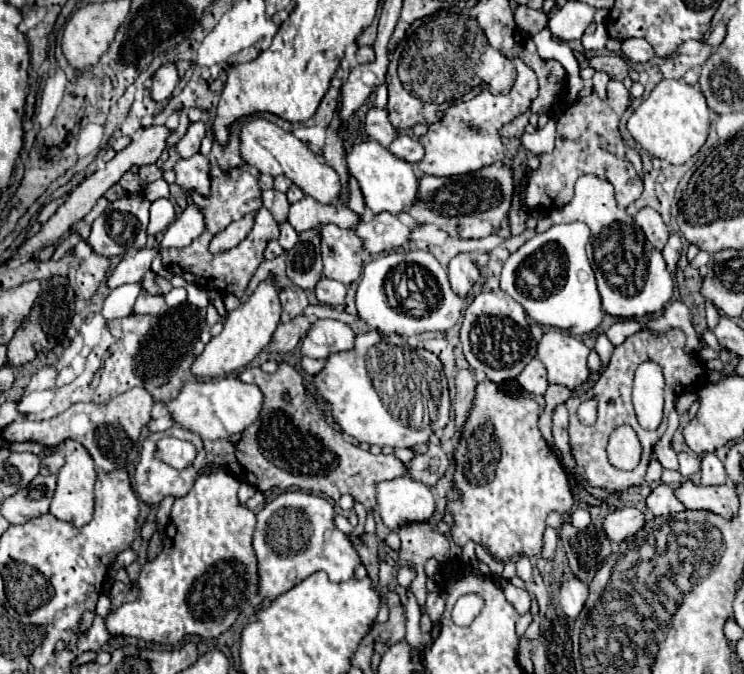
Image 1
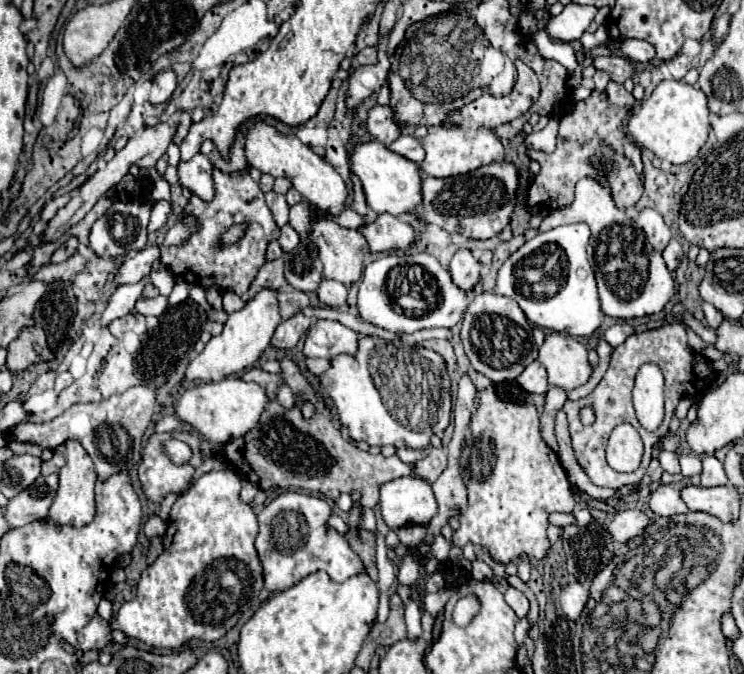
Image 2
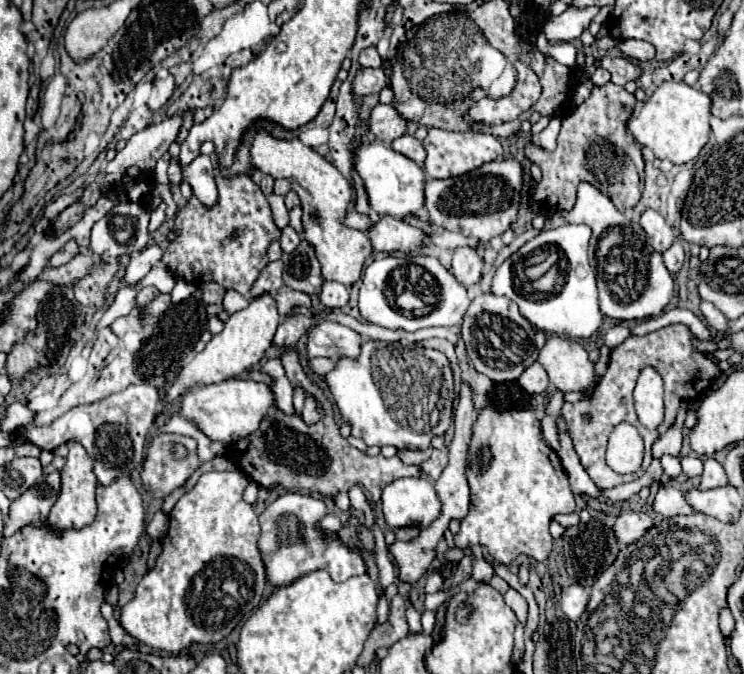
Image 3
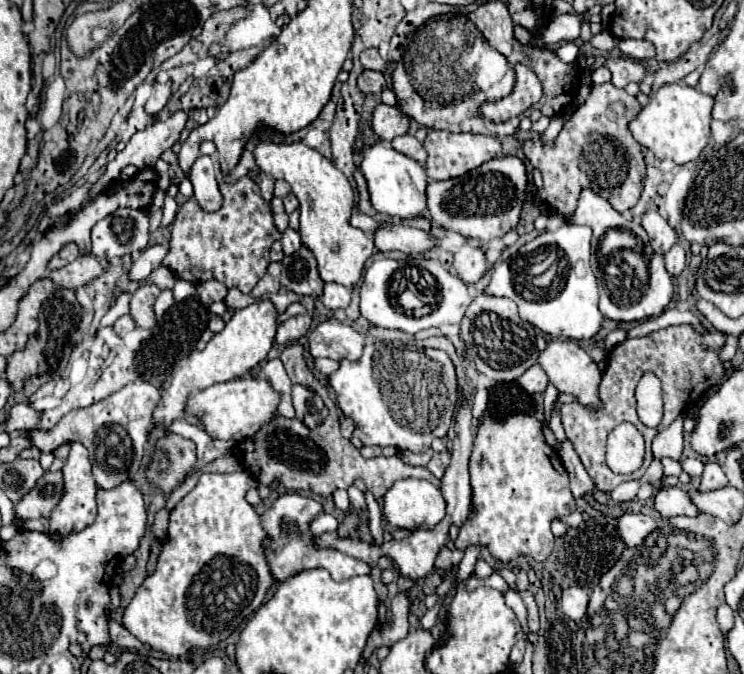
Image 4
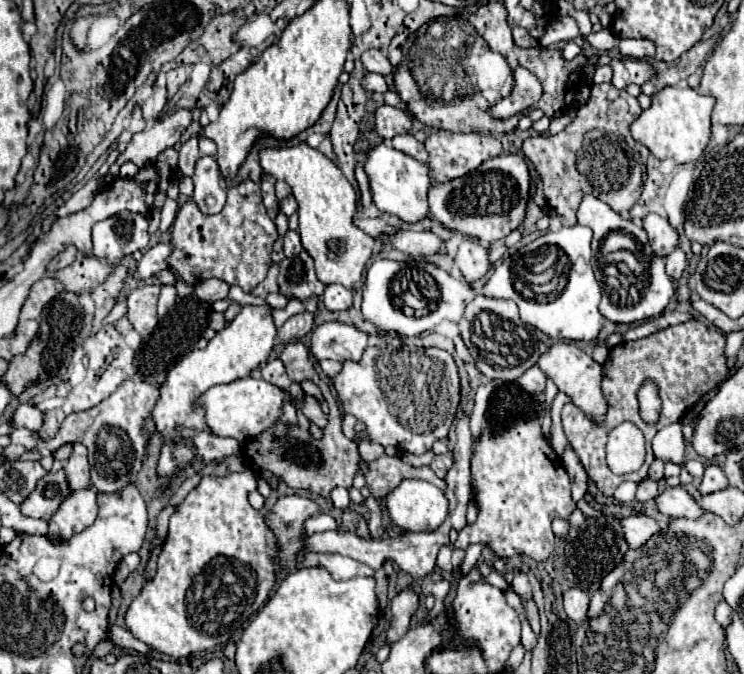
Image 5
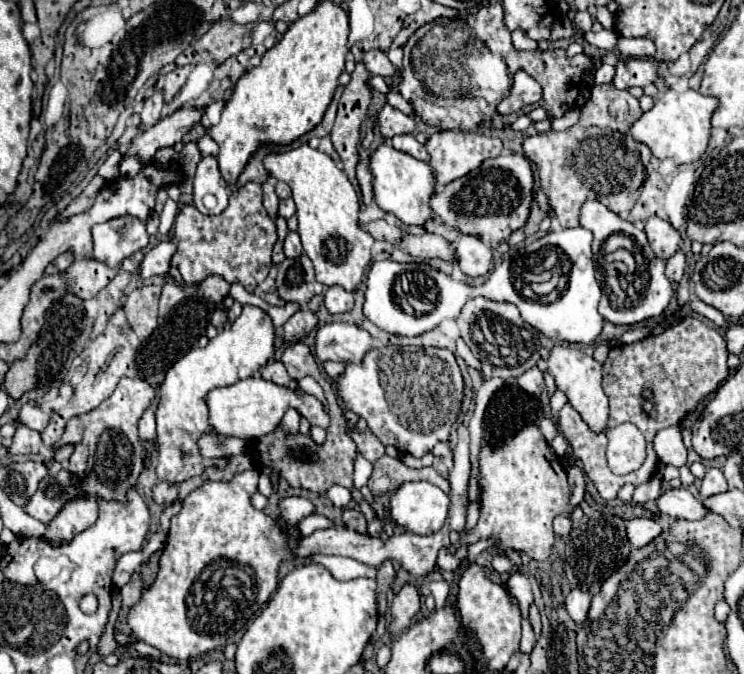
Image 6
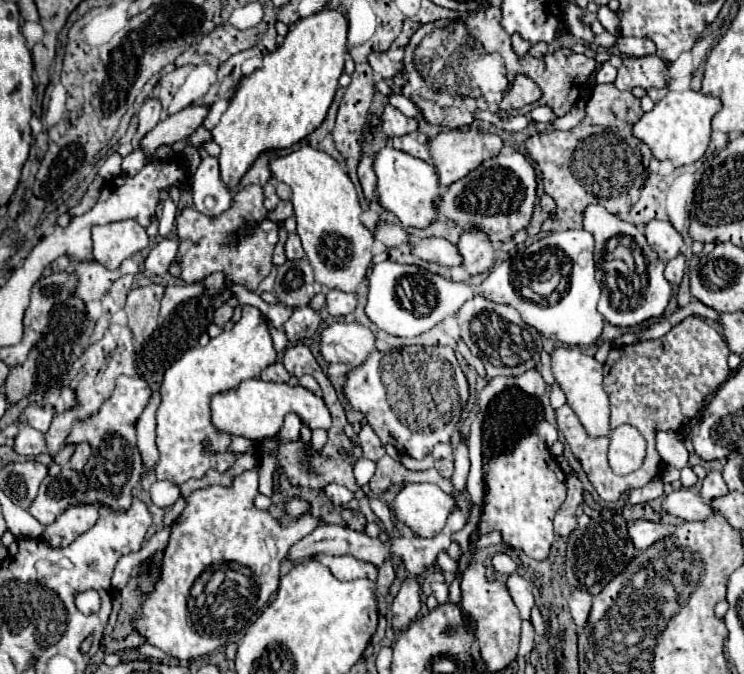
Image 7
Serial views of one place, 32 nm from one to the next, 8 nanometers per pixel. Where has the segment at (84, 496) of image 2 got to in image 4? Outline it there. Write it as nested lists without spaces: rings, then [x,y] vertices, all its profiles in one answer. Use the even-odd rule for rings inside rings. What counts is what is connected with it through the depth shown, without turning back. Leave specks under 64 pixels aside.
[[[70,442],[70,454],[62,468],[64,474],[64,494],[50,516],[50,532],[66,536],[66,532],[78,532],[94,522],[96,516],[96,482],[92,478],[92,462],[88,450],[80,442]]]

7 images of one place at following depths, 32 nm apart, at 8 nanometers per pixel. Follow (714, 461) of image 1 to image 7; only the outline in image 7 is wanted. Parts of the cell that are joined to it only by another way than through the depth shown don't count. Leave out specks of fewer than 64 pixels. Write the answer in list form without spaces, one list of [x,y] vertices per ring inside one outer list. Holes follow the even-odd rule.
[[[710,470],[708,476],[702,480],[702,488],[700,488],[702,500],[712,500],[714,496],[724,496],[726,492],[728,492],[728,488],[726,488],[726,482],[722,478],[722,472]]]

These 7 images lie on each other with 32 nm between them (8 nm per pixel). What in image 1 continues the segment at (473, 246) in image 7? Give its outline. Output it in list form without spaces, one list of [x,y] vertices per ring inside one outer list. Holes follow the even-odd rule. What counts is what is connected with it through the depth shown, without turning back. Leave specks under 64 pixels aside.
[[[458,254],[452,258],[448,264],[448,280],[458,296],[468,296],[472,292],[480,280],[480,270],[476,268],[470,254]]]

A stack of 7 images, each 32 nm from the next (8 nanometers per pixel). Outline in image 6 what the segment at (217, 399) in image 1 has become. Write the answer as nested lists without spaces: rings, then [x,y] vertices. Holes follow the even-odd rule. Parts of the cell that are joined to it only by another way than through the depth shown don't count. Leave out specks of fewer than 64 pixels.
[[[246,378],[246,380],[238,380],[232,386],[214,388],[206,396],[206,404],[208,404],[208,422],[214,428],[214,432],[220,436],[236,436],[242,440],[256,440],[258,436],[272,432],[280,424],[288,406],[296,408],[302,416],[306,416],[312,426],[328,428],[330,424],[328,412],[324,410],[320,400],[316,400],[314,396],[302,390],[292,392],[290,388],[282,388],[262,378]]]

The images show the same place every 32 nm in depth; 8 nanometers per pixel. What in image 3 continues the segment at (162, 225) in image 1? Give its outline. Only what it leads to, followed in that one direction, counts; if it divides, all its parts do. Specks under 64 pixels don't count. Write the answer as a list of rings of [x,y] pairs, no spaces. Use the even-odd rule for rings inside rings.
[[[158,204],[154,210],[152,210],[152,218],[150,218],[150,232],[154,232],[156,228],[160,228],[166,220],[166,204]]]

